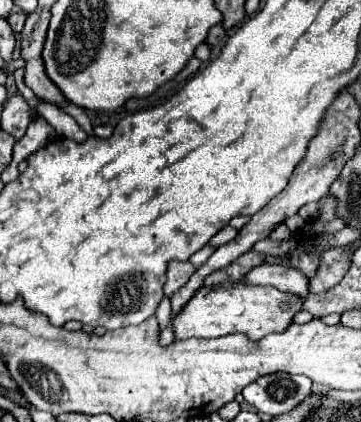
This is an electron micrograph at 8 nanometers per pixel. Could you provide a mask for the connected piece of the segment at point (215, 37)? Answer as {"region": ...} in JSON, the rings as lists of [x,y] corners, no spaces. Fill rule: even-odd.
{"region":[[[214,25],[214,27],[210,29],[210,33],[208,33],[208,43],[210,43],[212,47],[216,47],[216,45],[222,45],[224,39],[226,39],[224,27],[222,27],[222,25]]]}

